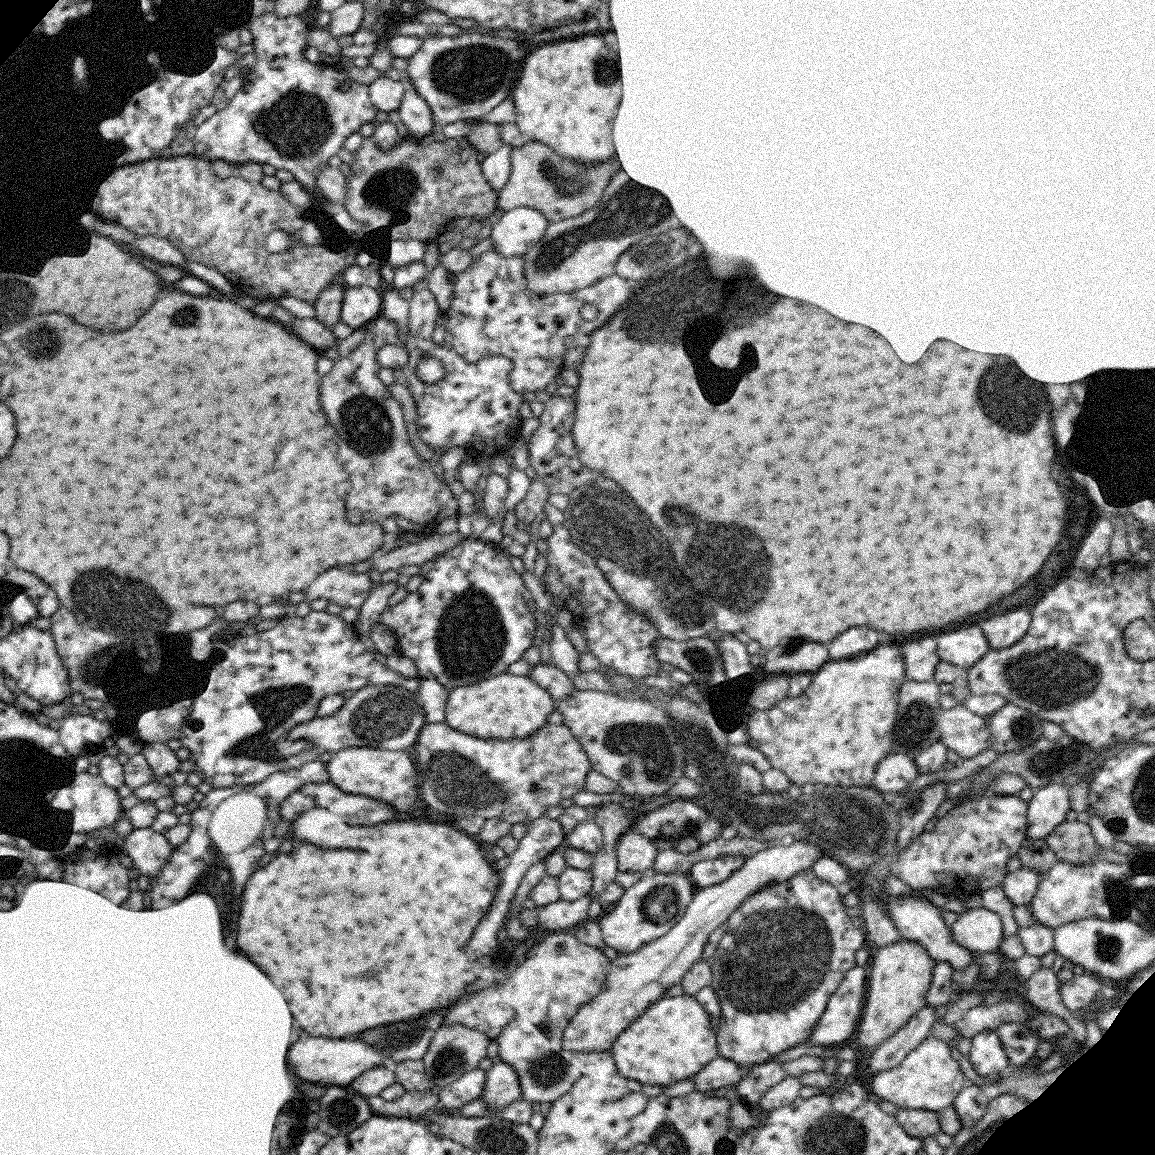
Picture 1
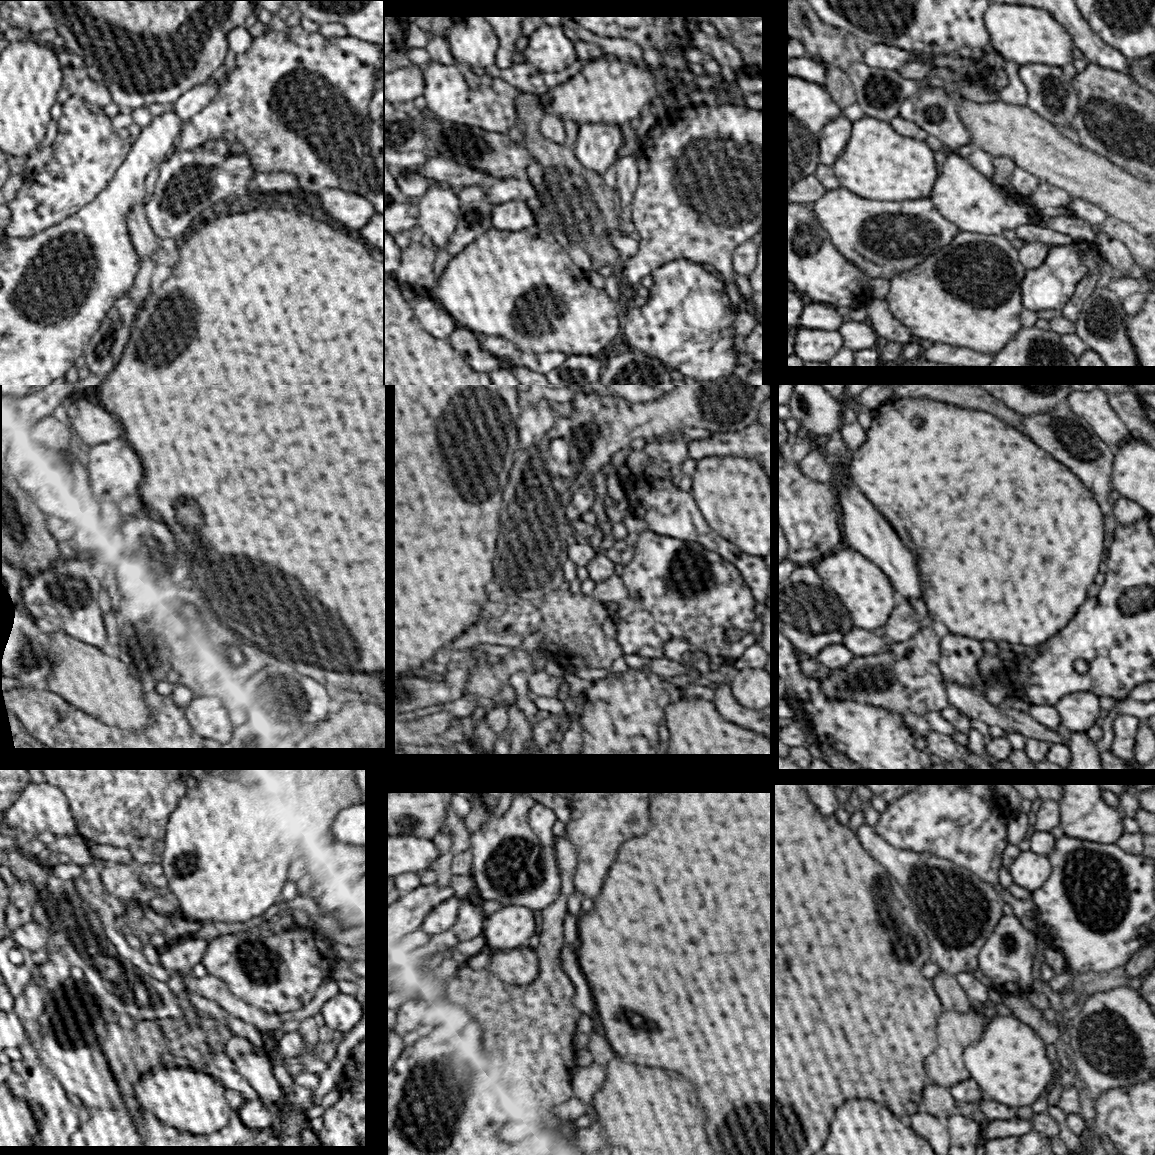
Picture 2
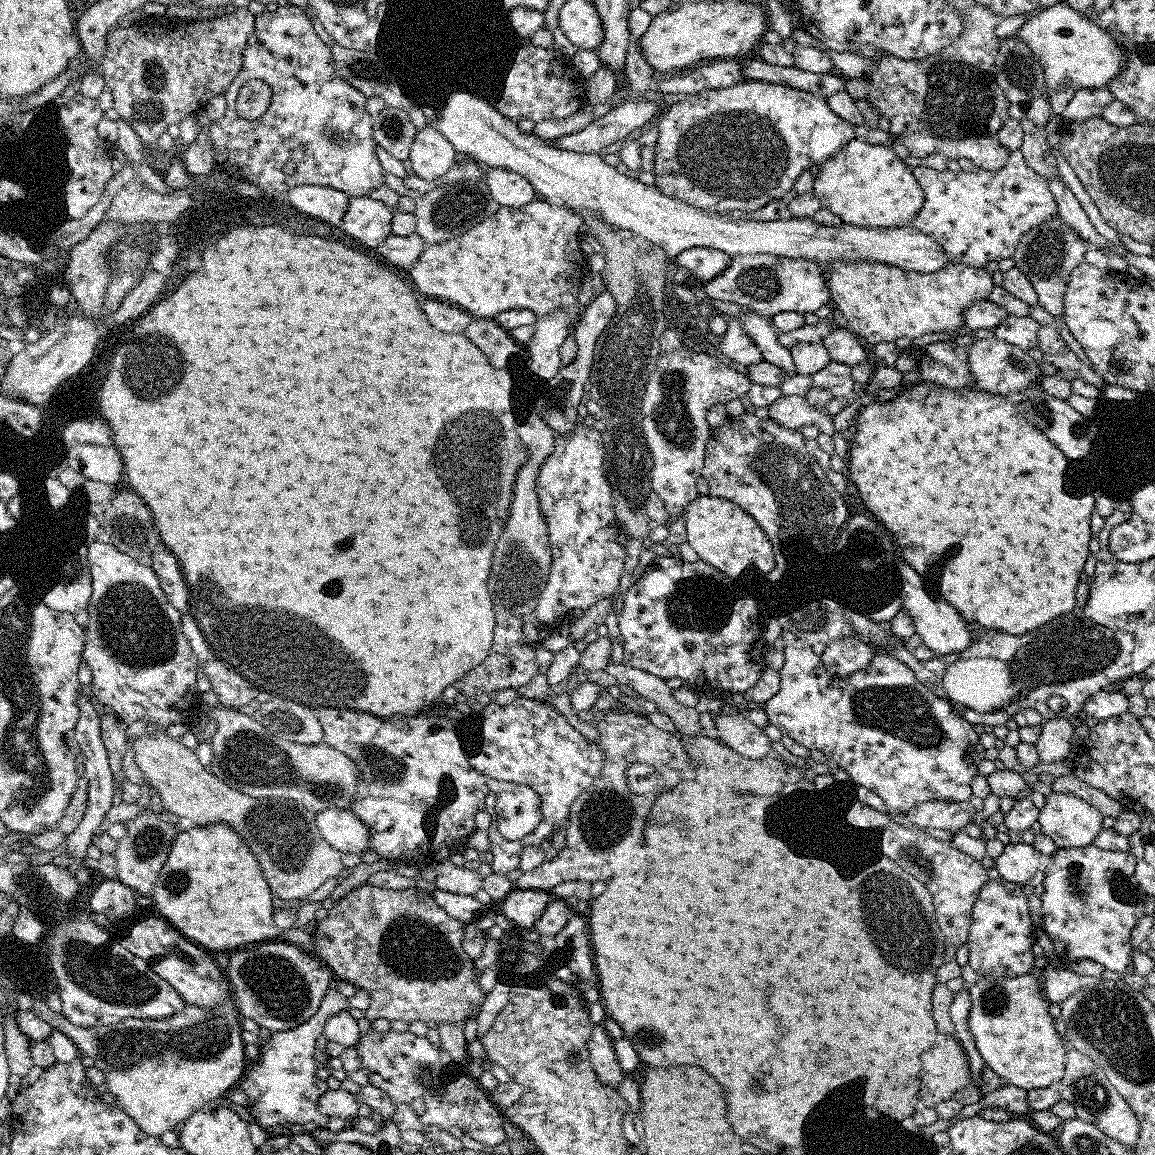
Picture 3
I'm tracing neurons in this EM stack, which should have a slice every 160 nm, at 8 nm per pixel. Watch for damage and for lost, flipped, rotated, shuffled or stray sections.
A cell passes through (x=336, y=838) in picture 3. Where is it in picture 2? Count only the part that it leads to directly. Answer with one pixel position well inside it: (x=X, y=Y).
(x=360, y=824)

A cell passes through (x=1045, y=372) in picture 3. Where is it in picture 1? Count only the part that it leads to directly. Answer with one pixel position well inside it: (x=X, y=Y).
(x=413, y=1104)

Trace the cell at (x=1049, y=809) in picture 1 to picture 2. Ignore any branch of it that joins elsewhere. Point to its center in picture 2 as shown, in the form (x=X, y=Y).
(x=403, y=85)

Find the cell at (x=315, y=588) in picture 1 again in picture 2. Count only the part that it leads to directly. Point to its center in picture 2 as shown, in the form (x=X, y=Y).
(x=755, y=688)

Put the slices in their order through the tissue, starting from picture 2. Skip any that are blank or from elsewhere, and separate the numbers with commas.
2, 1, 3

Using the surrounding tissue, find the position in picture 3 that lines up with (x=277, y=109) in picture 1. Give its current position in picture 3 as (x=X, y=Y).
(x=429, y=1097)

